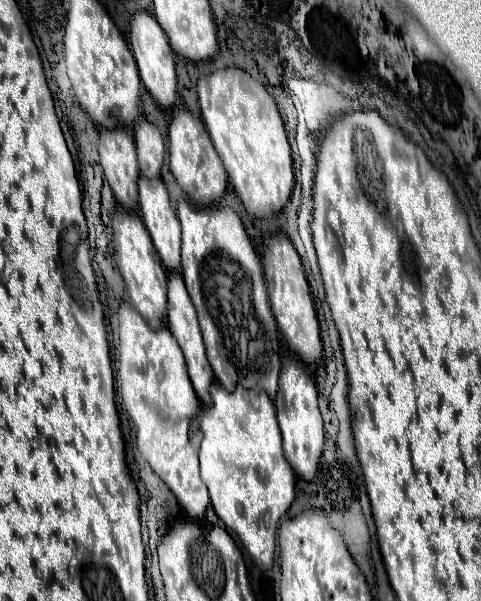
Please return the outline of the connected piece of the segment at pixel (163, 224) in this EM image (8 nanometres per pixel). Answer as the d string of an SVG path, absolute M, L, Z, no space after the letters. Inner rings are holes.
M159 177L139 179L139 209L161 263L169 273L179 271L181 227L175 211L171 209L167 189Z

